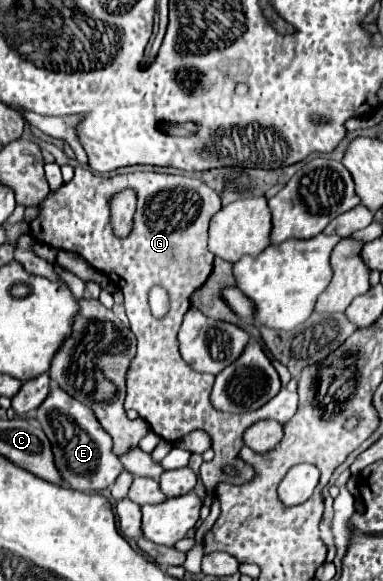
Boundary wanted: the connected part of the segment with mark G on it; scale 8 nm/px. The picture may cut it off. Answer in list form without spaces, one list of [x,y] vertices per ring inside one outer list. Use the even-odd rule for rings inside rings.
[[[77,166],[73,180],[63,184],[59,190],[49,192],[39,208],[39,216],[29,224],[33,238],[57,250],[77,252],[95,270],[105,272],[125,294],[129,326],[137,336],[137,354],[131,360],[125,376],[125,410],[137,410],[139,416],[151,424],[151,430],[167,442],[177,442],[195,428],[203,428],[205,432],[209,432],[215,456],[211,461],[204,461],[199,469],[199,478],[203,480],[207,490],[213,490],[219,482],[249,482],[253,478],[251,466],[243,460],[239,460],[237,464],[239,450],[243,448],[245,428],[263,418],[289,422],[297,410],[299,396],[283,388],[275,398],[271,398],[255,412],[219,412],[211,404],[215,376],[191,370],[179,354],[177,330],[185,312],[189,310],[189,296],[199,286],[203,286],[213,266],[213,254],[207,250],[207,226],[211,216],[221,210],[219,196],[199,178],[161,172],[99,176]],[[125,186],[133,186],[137,190],[139,210],[135,216],[131,238],[123,240],[111,234],[107,198],[123,190]],[[153,286],[161,286],[167,290],[169,306],[175,314],[175,320],[159,320],[151,314],[149,290]],[[225,466],[235,468],[237,474],[229,476],[225,472]]]

